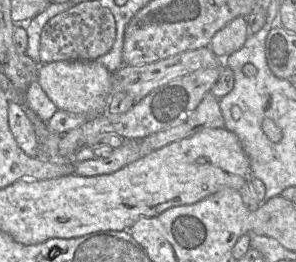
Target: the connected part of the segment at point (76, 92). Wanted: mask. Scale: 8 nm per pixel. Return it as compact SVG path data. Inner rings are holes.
M97 61L39 63L36 81L57 109L87 116L105 114L111 97L111 73Z

